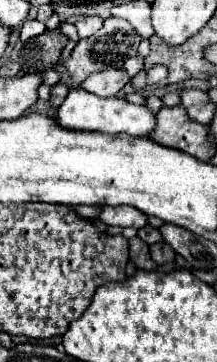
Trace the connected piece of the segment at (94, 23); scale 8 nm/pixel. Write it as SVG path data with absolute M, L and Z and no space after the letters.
M84 17L84 19L76 21L76 29L78 29L78 35L82 39L94 35L100 27L102 27L102 19L100 17Z

